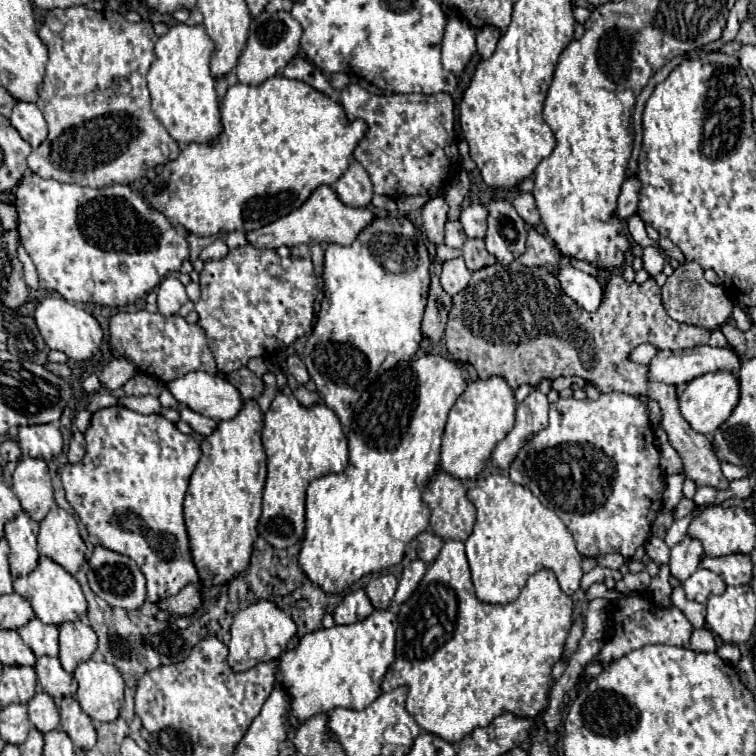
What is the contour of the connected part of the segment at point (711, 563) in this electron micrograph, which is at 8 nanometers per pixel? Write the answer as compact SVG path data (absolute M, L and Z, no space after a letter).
M730 554L730 556L702 556L700 568L716 572L728 586L748 584L752 580L752 560L748 554Z

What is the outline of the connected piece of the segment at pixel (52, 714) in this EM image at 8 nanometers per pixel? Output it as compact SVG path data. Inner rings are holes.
M38 690L36 696L28 702L28 716L32 720L32 724L42 732L50 732L50 730L56 730L60 726L60 716L58 716L58 708L54 704L54 700Z

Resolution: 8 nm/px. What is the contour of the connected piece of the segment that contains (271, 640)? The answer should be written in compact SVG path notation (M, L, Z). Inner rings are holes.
M258 600L258 602L254 602L254 604L250 604L248 608L240 610L240 612L236 614L236 618L234 618L234 624L232 624L232 628L230 628L230 636L232 636L232 638L230 638L230 644L228 644L228 648L230 648L228 664L232 666L232 670L244 672L244 670L256 666L258 662L274 660L274 658L278 658L278 656L286 650L286 646L288 646L288 642L290 642L290 638L292 638L294 634L296 634L296 624L294 624L294 620L292 620L282 608L278 608L276 602L272 602L272 600ZM258 630L260 630L260 634L262 634L262 640L266 640L266 654L264 654L262 658L254 658L254 656L252 656L252 636L254 636Z

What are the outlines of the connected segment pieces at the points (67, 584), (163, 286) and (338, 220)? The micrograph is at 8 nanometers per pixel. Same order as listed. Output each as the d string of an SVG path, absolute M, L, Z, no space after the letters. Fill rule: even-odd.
M40 558L38 568L34 572L30 572L28 576L16 578L14 580L14 590L30 602L36 618L42 620L44 624L60 626L64 622L80 620L80 616L86 614L86 598L80 590L80 584L76 582L76 578L48 558Z
M168 276L160 282L160 286L158 286L158 312L160 314L174 316L174 314L178 314L180 306L186 302L188 302L188 296L178 278Z
M320 186L314 190L314 194L296 210L292 210L290 214L274 220L272 224L266 224L260 230L252 230L246 234L246 240L256 246L256 248L280 248L282 244L292 248L292 246L300 246L300 244L342 244L348 246L356 240L358 232L368 226L374 220L374 214L368 208L350 208L346 204L340 202L340 198L336 196L336 192L330 186ZM258 236L266 236L266 240L262 240L264 244L258 246Z

